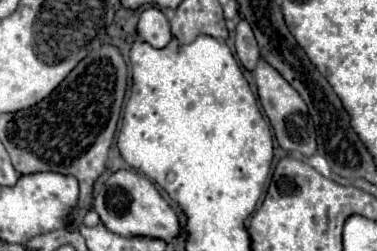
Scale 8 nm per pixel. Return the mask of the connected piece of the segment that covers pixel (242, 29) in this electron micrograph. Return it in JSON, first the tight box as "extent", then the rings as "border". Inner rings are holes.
{"extent":[236,20,260,70],"border":[[[240,20],[236,24],[236,56],[248,70],[254,70],[254,66],[260,58],[254,32],[246,20]]]}

